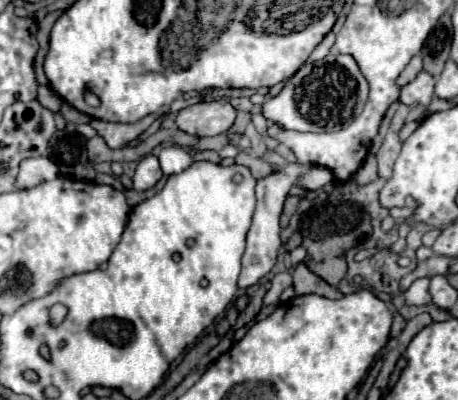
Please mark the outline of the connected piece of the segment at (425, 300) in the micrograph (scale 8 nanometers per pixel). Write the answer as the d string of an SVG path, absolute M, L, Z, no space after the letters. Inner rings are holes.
M418 278L404 294L406 306L418 306L418 304L430 304L432 294L430 294L430 280L428 278Z

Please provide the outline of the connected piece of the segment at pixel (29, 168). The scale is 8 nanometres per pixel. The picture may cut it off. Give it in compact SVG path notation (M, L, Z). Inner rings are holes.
M48 156L22 160L16 178L16 188L32 188L44 180L54 180L56 176L58 176L58 164Z

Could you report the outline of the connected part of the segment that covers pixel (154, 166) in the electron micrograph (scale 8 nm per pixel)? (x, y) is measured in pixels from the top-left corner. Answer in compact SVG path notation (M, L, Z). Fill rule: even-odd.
M148 154L138 162L136 174L134 174L134 190L148 190L162 178L162 170L158 164L158 158Z

